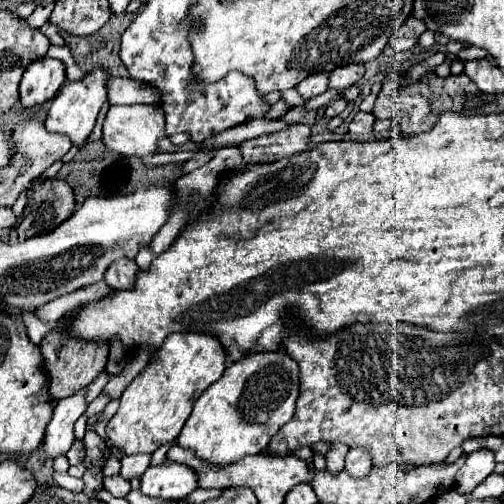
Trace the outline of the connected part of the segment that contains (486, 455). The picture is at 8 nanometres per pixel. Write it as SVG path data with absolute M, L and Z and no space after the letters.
M479 448L467 456L467 462L457 472L455 492L469 494L473 492L495 468L495 454L489 448Z

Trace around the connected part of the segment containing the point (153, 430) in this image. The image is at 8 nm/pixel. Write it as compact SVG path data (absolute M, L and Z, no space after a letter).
M171 334L159 348L159 354L151 356L149 364L125 388L119 410L107 426L111 442L127 456L139 452L151 454L161 444L175 442L193 410L193 402L203 394L203 390L221 378L225 364L227 352L213 334Z

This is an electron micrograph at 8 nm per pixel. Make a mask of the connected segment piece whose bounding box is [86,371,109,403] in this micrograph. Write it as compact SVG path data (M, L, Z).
M104 371L99 377L97 377L89 386L87 386L87 403L93 401L103 390L104 386L108 382L109 373Z

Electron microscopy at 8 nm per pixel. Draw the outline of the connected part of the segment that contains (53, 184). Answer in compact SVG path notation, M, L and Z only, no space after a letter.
M35 180L33 188L29 190L29 200L25 206L25 220L17 230L19 242L55 230L73 212L75 212L75 198L67 182Z

